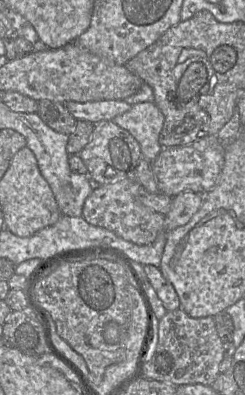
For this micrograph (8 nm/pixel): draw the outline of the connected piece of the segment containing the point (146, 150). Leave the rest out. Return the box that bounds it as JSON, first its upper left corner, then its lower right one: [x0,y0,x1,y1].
[113,102,164,161]

